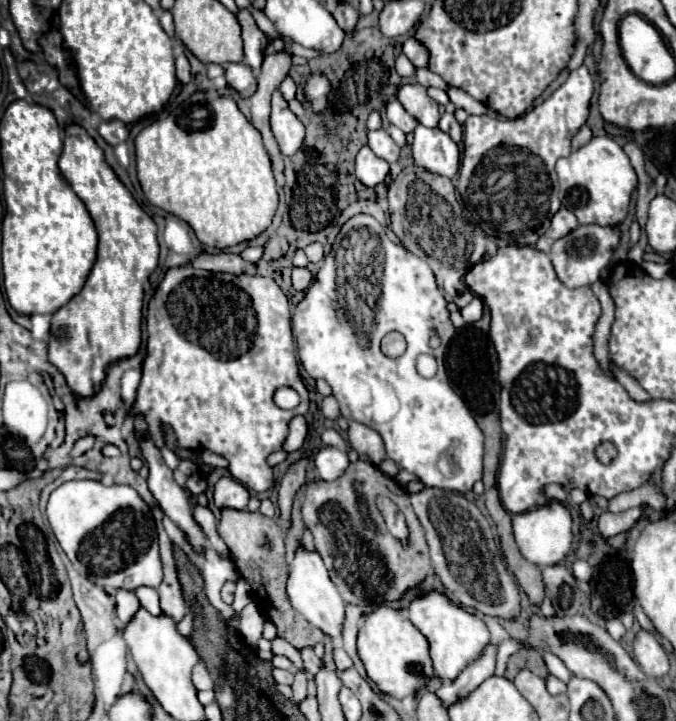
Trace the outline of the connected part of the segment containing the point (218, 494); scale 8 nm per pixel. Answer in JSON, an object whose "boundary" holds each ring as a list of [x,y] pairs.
{"boundary":[[[223,477],[215,485],[215,495],[213,495],[215,507],[217,509],[245,509],[249,501],[249,493],[245,485],[231,477]]]}

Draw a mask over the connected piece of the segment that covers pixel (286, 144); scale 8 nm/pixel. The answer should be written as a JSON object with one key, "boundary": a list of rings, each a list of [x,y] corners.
{"boundary":[[[275,91],[271,99],[271,129],[283,155],[293,155],[297,153],[297,149],[301,149],[305,127],[287,109],[287,101],[281,97],[279,91]]]}

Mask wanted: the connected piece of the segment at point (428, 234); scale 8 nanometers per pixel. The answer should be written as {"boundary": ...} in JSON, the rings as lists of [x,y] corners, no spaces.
{"boundary":[[[409,165],[397,175],[397,179],[391,181],[387,199],[391,215],[389,227],[393,229],[393,233],[399,237],[405,249],[425,259],[425,263],[433,269],[437,283],[445,291],[445,295],[459,309],[463,309],[473,299],[473,293],[463,283],[463,277],[475,263],[485,257],[487,237],[479,235],[475,227],[465,219],[453,181],[431,173],[425,167]]]}

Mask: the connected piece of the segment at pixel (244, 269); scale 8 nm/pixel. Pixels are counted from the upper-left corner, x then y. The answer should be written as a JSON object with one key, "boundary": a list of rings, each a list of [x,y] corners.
{"boundary":[[[199,253],[191,259],[191,265],[195,269],[207,269],[207,271],[223,271],[223,273],[257,273],[255,265],[247,265],[239,255],[233,253]]]}

